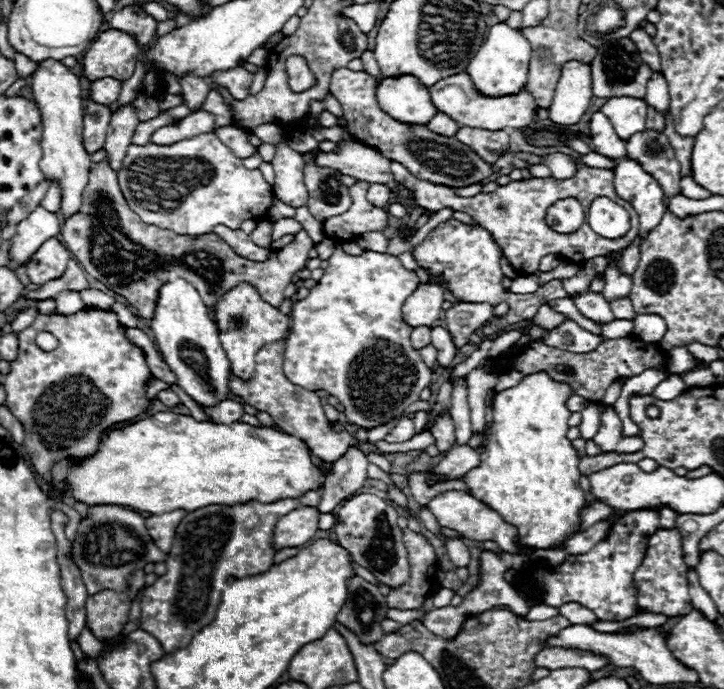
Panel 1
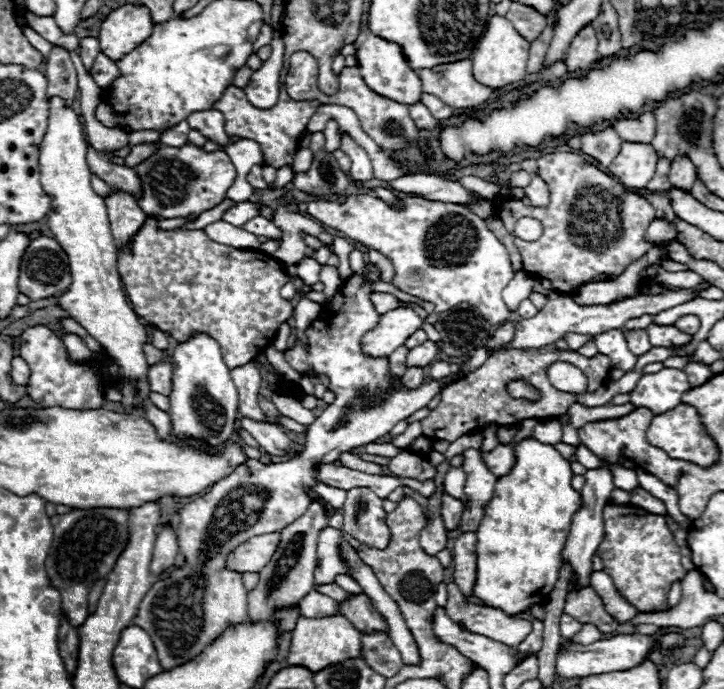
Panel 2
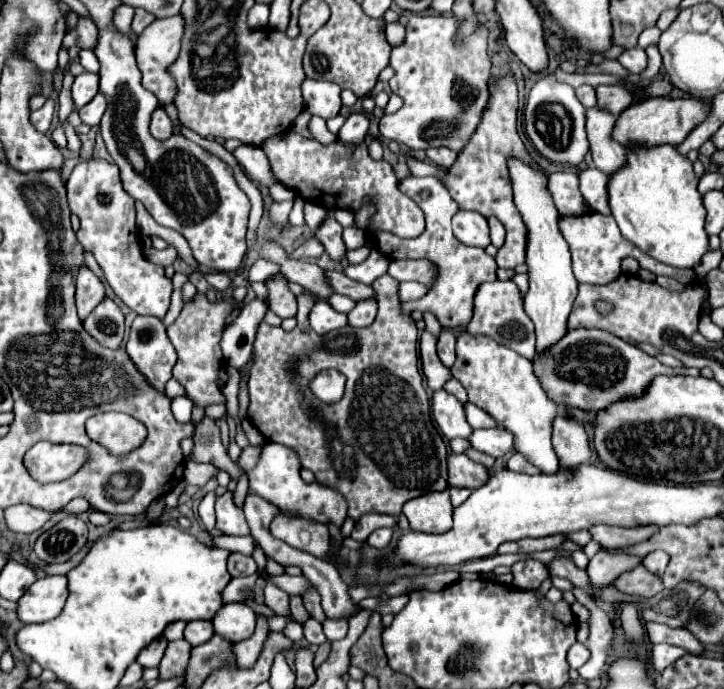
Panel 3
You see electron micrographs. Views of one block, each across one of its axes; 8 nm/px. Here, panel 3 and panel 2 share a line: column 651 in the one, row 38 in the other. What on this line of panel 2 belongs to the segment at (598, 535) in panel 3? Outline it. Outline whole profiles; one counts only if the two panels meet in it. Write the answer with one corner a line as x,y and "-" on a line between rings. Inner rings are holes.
512,2
510,10
506,12
506,18
528,42
534,42
546,28
546,18
542,14
538,14
534,8
518,4
518,2

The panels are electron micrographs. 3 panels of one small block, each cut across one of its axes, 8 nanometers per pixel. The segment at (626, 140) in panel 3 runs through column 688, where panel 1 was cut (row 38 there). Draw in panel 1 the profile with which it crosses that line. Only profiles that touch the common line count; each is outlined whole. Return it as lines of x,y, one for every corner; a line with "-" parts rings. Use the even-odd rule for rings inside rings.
120,30
100,32
82,60
84,76
90,82
108,76
116,80
128,80
134,72
138,52
140,48
132,36

